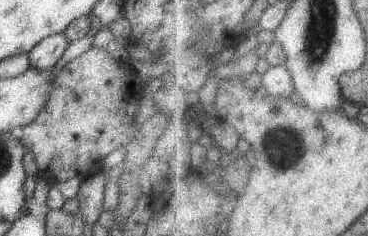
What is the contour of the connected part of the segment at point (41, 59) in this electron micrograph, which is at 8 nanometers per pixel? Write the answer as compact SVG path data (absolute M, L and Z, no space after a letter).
M63 32L39 41L27 53L30 67L37 69L37 71L53 70L69 45L70 42Z

